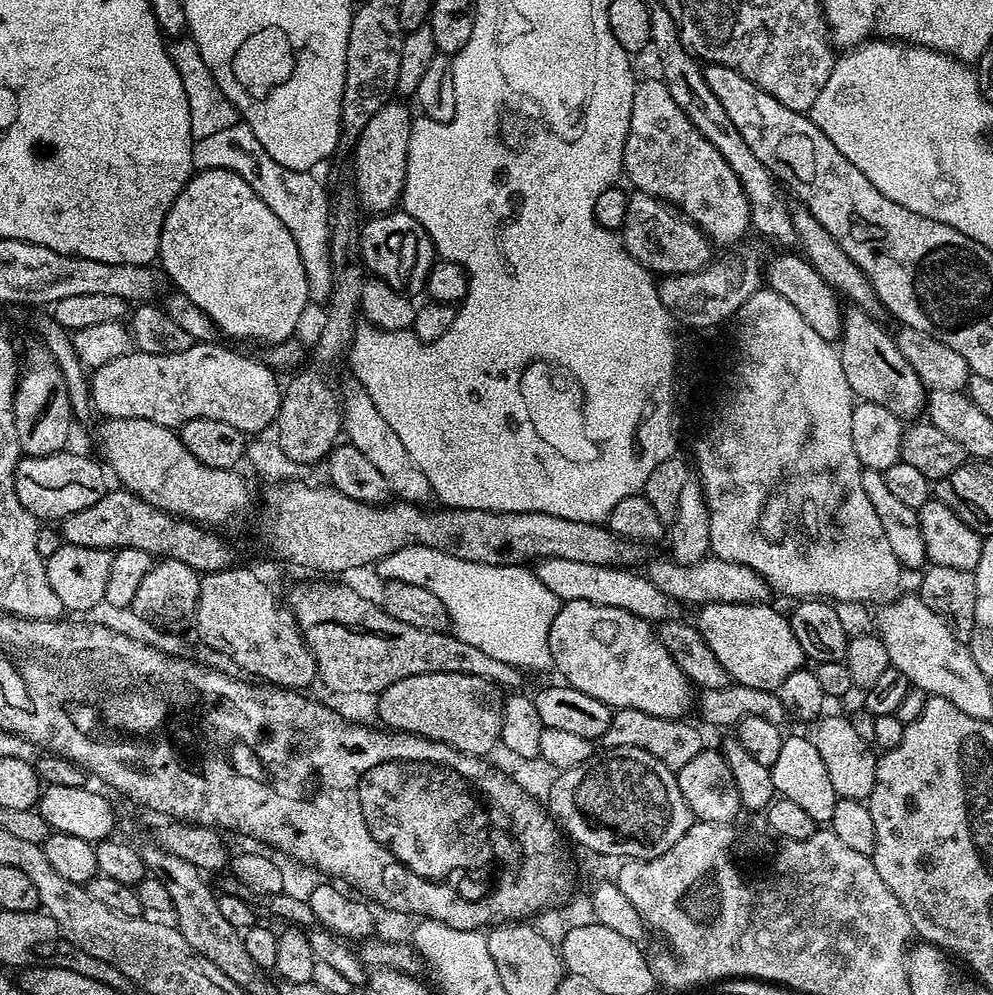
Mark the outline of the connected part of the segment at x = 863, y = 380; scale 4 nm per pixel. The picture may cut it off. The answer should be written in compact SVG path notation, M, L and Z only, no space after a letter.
M849 303L844 308L842 334L838 341L838 351L842 362L842 371L846 373L846 382L850 382L853 397L866 403L877 403L884 406L901 418L916 418L925 411L926 389L923 381L906 362L902 350L898 350L893 333L887 332L880 325L881 321L869 312L863 312L857 304Z

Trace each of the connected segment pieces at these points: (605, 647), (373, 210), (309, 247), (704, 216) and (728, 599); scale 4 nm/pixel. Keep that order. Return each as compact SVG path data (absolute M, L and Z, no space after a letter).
M564 602L554 618L554 626L550 626L548 645L555 671L558 670L564 675L561 676L563 683L582 690L582 694L590 694L590 698L598 698L598 702L613 710L646 710L646 714L671 720L687 717L691 708L693 711L692 681L686 678L686 674L682 674L678 662L670 658L670 650L662 646L657 629L641 616L618 610L614 606L598 606L594 602Z
M389 102L381 106L370 122L360 132L354 151L356 158L356 198L368 214L383 214L393 211L401 203L408 165L408 139L414 113L404 104Z
M243 122L229 126L226 130L216 131L213 135L195 141L192 146L193 169L205 172L211 168L225 168L237 172L282 218L282 226L290 230L294 243L298 245L298 258L302 258L302 270L306 272L308 294L313 301L327 301L332 294L332 263L328 249L328 226L330 223L330 196L324 193L324 188L315 180L312 172L286 170L286 166L278 166L266 150L262 150L262 142L254 138L254 130Z
M641 79L636 85L632 113L630 114L630 130L624 147L623 175L633 185L633 189L656 196L659 200L665 200L674 208L679 208L689 220L708 236L713 245L732 244L744 231L749 231L752 223L750 206L746 194L742 190L742 182L738 182L738 174L730 170L726 158L702 138L702 134L682 114L678 102L670 96L670 90L664 85L663 79L656 80Z
M709 555L707 560L698 564L678 564L671 558L654 560L646 568L648 580L681 605L769 603L770 585L757 572L750 570L750 566L726 562L714 555Z

